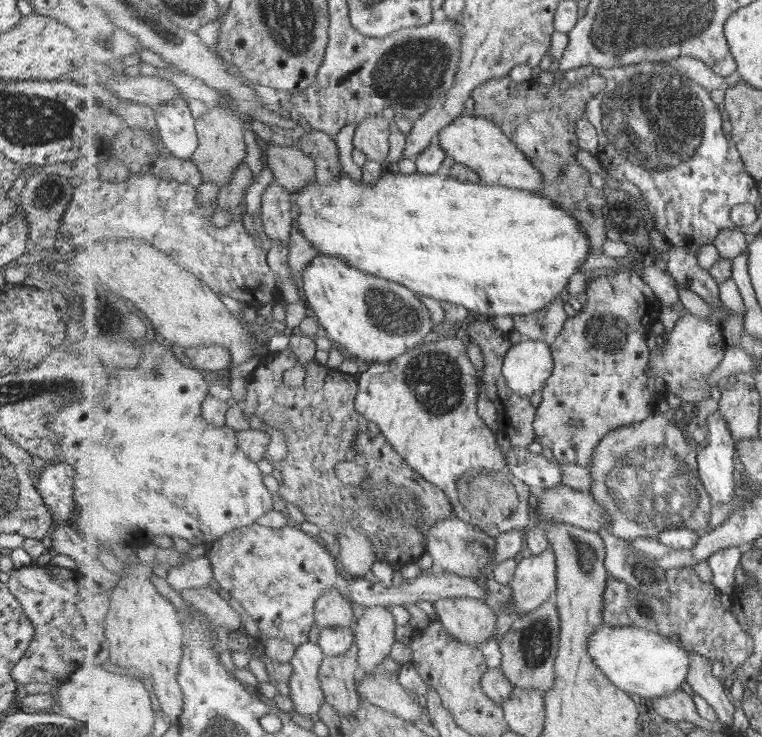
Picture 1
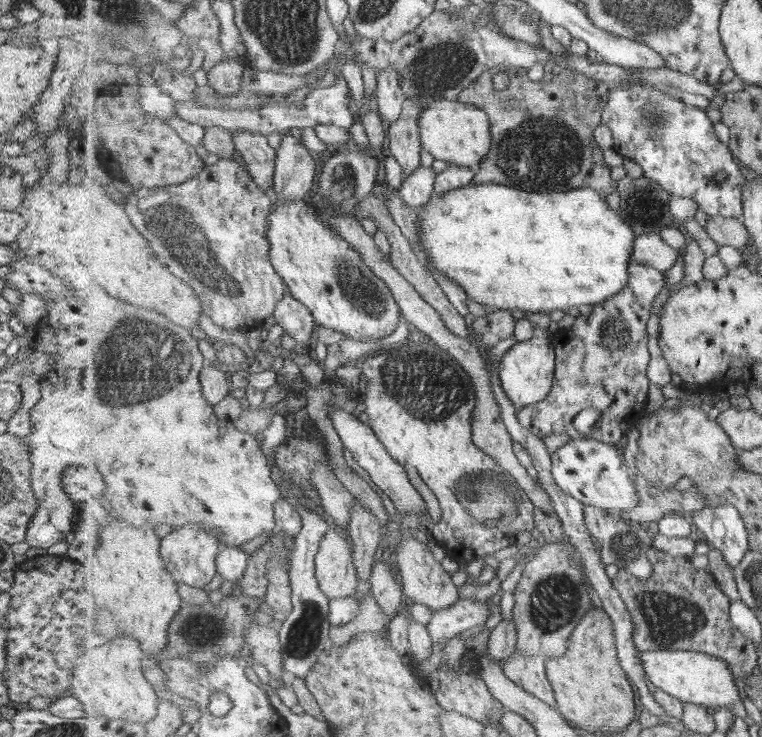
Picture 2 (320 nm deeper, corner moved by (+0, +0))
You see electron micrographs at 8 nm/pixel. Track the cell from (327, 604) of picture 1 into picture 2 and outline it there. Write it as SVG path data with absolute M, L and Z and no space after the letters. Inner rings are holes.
M335 526L320 541L316 554L316 577L321 590L331 600L355 595L360 578L349 534Z

